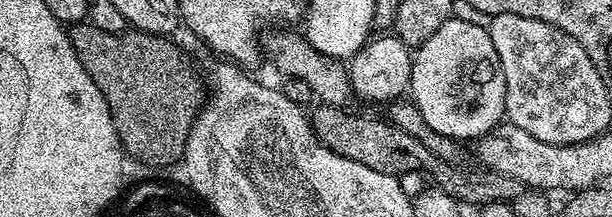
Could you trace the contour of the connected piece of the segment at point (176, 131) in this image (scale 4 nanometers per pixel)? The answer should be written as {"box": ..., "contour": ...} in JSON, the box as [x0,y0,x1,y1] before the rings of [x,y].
{"box":[69,20,205,166],"contour":[[[89,20],[74,23],[69,33],[81,66],[109,104],[124,153],[157,166],[178,163],[183,157],[192,125],[205,101],[205,86],[192,62],[184,60],[180,50],[171,42],[172,39],[160,34],[145,33],[134,28],[128,28],[120,34],[104,32]]]}

